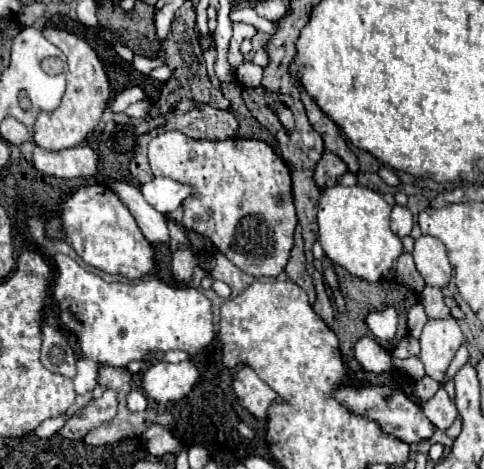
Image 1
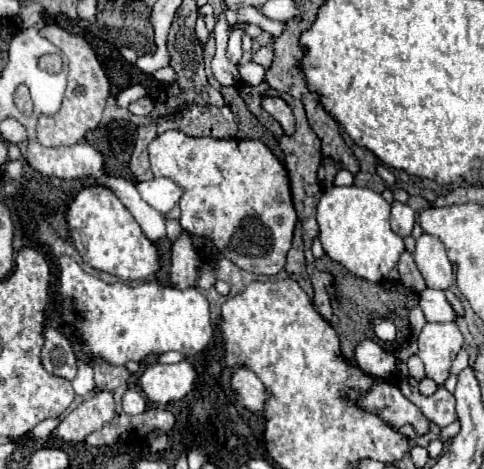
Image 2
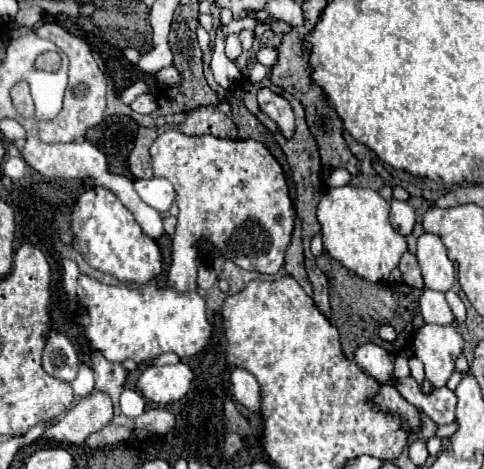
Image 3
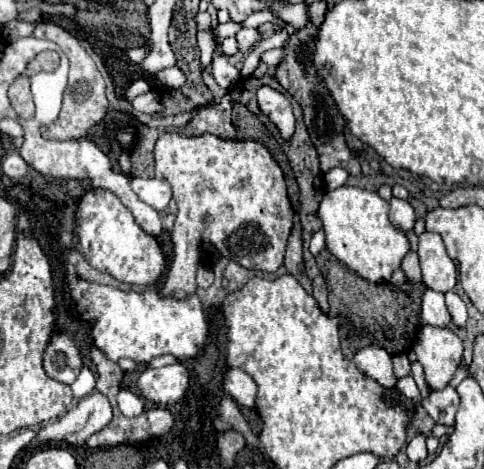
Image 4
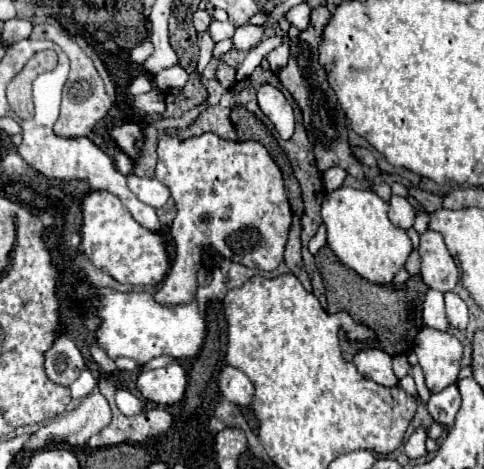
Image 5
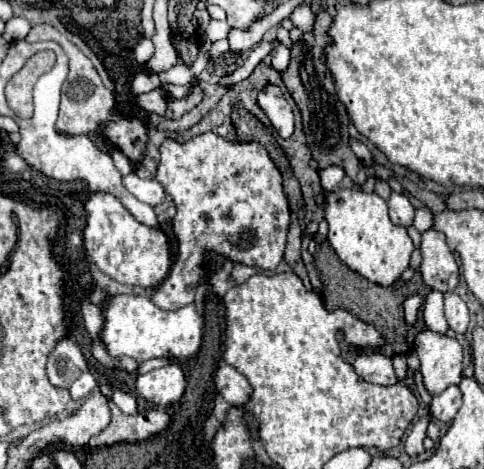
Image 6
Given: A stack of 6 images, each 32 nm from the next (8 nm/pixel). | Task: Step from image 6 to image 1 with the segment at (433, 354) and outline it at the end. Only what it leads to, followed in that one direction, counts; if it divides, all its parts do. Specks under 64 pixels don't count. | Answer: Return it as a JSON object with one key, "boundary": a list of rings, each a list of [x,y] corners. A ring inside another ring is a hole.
{"boundary":[[[456,318],[426,322],[420,336],[420,360],[426,366],[426,374],[436,382],[442,382],[462,342],[464,336]]]}

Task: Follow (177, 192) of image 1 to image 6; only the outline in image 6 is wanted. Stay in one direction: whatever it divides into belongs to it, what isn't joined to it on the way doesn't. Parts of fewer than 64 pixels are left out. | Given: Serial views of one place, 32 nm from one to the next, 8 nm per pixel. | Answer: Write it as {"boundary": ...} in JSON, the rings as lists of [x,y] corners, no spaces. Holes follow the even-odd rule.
{"boundary":[[[134,172],[122,176],[122,182],[124,182],[124,188],[132,196],[136,196],[140,202],[146,202],[150,206],[160,204],[164,200],[164,196],[166,196],[166,192],[164,192],[164,188],[160,188],[158,180],[144,180]]]}

